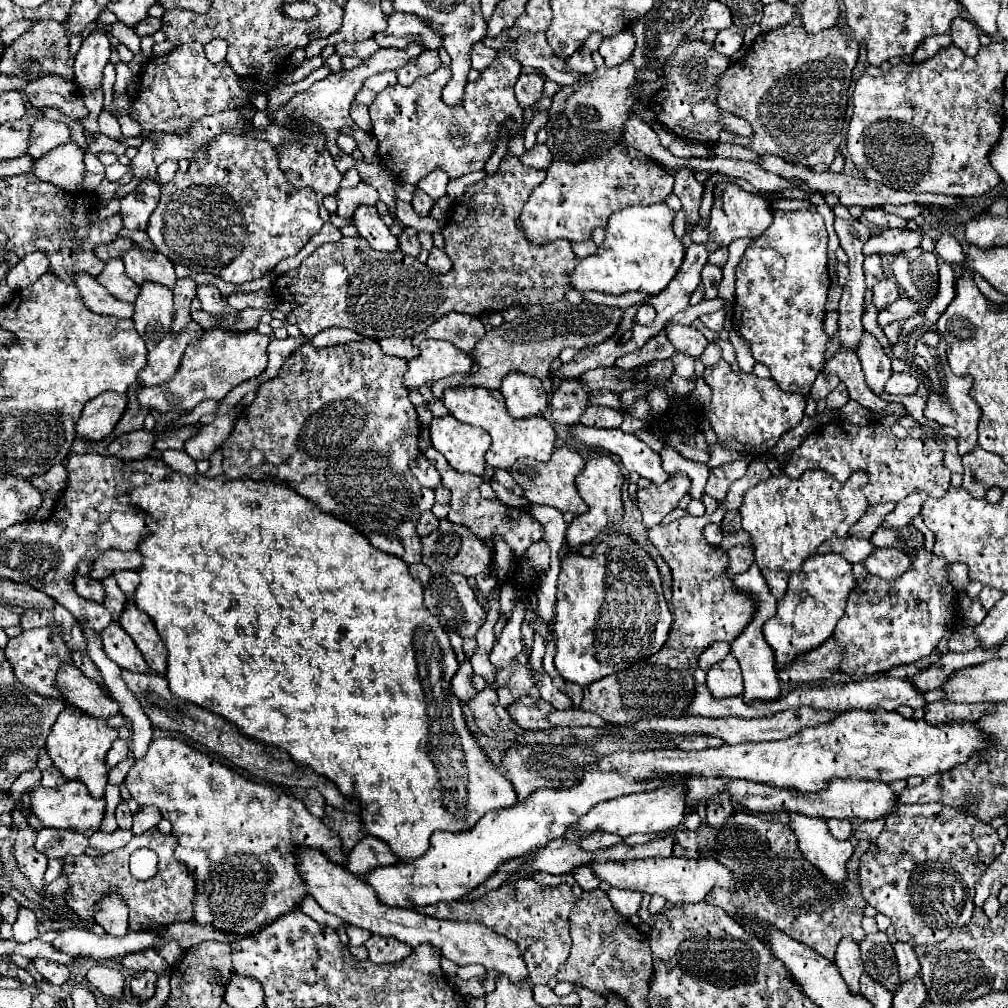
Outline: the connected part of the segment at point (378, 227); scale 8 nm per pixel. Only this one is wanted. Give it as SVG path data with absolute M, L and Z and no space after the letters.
M360 205L354 211L352 221L358 229L358 235L364 237L370 243L370 247L374 247L378 251L396 251L398 249L398 239L390 233L390 229L378 217L376 207Z

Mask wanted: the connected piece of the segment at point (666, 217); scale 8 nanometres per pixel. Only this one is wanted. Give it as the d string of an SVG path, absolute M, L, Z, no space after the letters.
M666 203L618 211L608 221L606 241L598 247L598 253L578 261L570 275L570 285L578 291L606 291L614 295L622 295L626 291L642 291L646 295L660 293L678 273L686 251L682 241L674 235L674 217L674 209Z

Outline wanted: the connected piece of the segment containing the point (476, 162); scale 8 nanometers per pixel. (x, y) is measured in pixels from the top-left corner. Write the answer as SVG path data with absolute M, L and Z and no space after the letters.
M500 51L496 63L480 75L478 81L468 83L464 93L464 103L460 107L448 107L440 91L450 79L448 67L416 79L412 85L392 85L376 95L370 105L372 135L378 141L378 151L382 163L394 173L400 183L416 185L434 169L442 169L450 179L462 177L472 171L480 171L490 159L502 127L506 135L512 137L520 133L524 109L514 97L514 83L522 71L508 51Z

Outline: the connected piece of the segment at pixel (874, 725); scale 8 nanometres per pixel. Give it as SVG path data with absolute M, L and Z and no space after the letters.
M852 709L836 715L830 723L822 723L818 727L808 727L796 735L790 735L782 741L762 741L762 743L740 743L740 745L722 745L718 749L702 749L702 751L682 751L682 749L656 749L656 751L618 751L598 759L596 763L586 765L584 777L578 785L570 789L540 789L528 797L528 801L520 801L516 807L490 811L476 823L474 829L464 833L446 833L434 831L430 839L430 849L416 859L414 863L394 863L386 867L376 867L364 875L366 883L372 885L378 899L392 907L424 907L434 905L438 901L456 901L466 895L476 885L484 883L498 867L510 859L526 855L534 847L544 847L552 839L564 835L566 827L572 825L580 815L588 813L596 803L608 801L620 795L630 795L638 791L652 791L664 785L664 775L704 775L704 777L730 777L730 779L752 779L760 783L776 783L776 787L792 787L798 791L818 791L834 777L856 777L856 779L872 779L892 783L896 779L908 779L912 775L928 777L934 773L944 773L958 763L964 763L974 751L984 751L988 747L986 737L976 727L976 723L952 723L952 725L936 725L932 727L924 719L906 719L898 711L864 711Z

